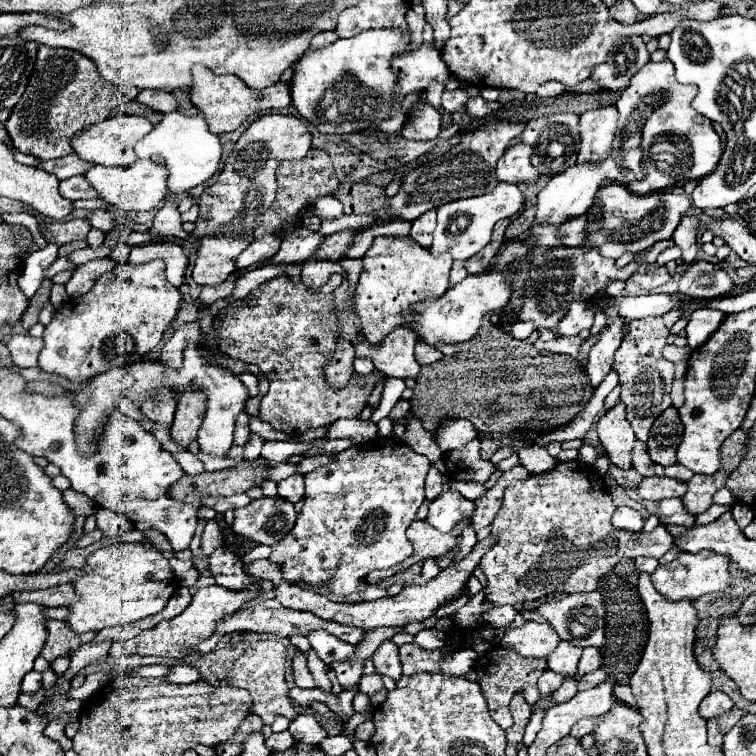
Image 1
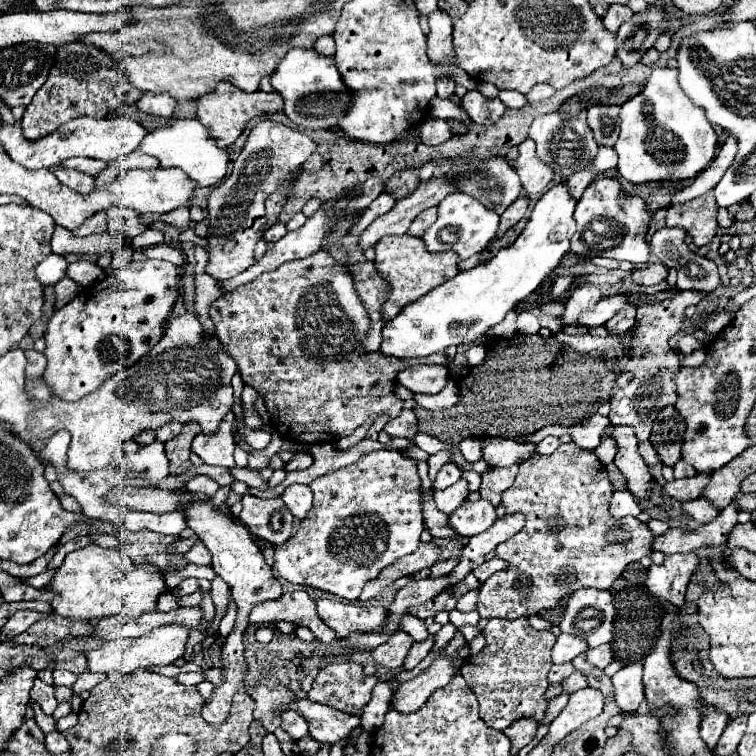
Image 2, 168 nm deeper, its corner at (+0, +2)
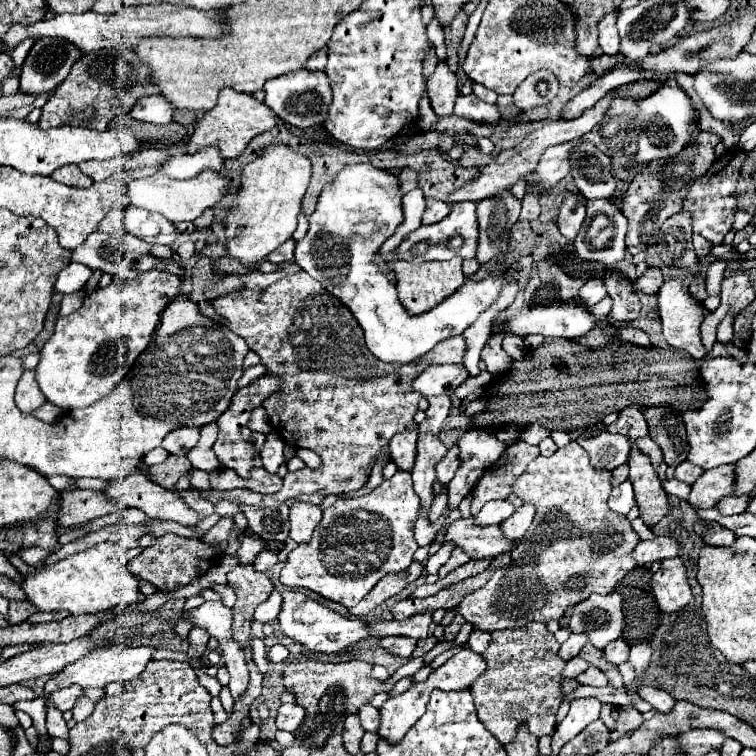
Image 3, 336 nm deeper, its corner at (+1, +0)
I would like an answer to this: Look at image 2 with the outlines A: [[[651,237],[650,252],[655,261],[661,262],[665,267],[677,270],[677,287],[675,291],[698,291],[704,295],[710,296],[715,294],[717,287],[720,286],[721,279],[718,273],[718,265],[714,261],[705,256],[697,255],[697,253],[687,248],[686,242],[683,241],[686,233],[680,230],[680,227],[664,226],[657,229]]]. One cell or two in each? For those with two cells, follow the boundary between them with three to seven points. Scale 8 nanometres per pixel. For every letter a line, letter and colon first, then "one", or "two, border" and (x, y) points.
A: one

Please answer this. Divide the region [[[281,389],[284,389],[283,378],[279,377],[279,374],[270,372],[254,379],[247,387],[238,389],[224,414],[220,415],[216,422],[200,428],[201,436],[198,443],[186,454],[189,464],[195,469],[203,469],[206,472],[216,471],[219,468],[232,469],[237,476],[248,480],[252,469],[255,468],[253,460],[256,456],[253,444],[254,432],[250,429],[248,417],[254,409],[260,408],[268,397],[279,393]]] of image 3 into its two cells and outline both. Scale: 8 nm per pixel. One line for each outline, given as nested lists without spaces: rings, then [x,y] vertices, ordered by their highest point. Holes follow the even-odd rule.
[[[266,372],[261,377],[254,379],[247,387],[238,389],[233,395],[230,406],[216,421],[219,435],[216,442],[214,442],[213,450],[217,460],[221,463],[221,468],[232,469],[233,472],[237,473],[237,476],[248,480],[252,469],[255,468],[253,460],[256,456],[255,445],[253,444],[254,432],[250,429],[248,417],[251,416],[254,409],[260,408],[268,397],[279,393],[281,389],[284,389],[283,378],[279,377],[279,374]]]
[[[213,422],[204,425],[200,428],[200,432],[198,443],[186,454],[186,458],[195,469],[203,469],[206,472],[216,471],[221,468],[221,463],[217,460],[213,450],[214,442],[219,435],[218,424]]]

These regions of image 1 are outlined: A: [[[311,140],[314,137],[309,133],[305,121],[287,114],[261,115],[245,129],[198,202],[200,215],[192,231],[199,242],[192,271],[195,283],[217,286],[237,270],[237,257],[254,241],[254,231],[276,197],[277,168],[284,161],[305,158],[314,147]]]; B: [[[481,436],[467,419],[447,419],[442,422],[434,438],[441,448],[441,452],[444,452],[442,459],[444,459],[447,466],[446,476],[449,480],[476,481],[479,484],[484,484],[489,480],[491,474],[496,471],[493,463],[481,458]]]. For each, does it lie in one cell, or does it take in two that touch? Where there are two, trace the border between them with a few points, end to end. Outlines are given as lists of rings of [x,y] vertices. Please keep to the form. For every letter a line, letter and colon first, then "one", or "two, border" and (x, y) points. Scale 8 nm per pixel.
A: one
B: two, border (479, 439), (473, 438), (459, 448), (448, 450), (444, 453)

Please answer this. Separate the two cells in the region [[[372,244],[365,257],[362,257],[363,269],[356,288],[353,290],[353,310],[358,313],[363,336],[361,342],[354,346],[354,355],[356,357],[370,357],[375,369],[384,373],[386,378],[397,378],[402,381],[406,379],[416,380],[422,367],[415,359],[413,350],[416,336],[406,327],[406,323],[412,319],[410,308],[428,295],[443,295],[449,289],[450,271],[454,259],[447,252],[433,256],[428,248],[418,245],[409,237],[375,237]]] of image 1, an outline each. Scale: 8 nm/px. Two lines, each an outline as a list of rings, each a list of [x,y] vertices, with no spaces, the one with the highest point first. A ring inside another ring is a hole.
[[[375,237],[372,244],[362,257],[363,269],[353,290],[352,305],[361,321],[363,339],[378,345],[395,327],[406,326],[412,319],[412,305],[428,295],[443,295],[449,289],[454,259],[447,252],[433,256],[428,248],[409,237]]]
[[[395,327],[378,345],[362,339],[354,346],[354,355],[370,357],[375,369],[384,373],[386,378],[416,380],[422,367],[415,359],[415,342],[416,336],[408,327]]]

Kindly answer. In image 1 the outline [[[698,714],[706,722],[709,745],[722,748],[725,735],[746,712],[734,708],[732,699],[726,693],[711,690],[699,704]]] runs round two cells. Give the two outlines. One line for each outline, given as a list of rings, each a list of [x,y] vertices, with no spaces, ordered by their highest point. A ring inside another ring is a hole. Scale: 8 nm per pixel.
[[[711,690],[709,695],[706,695],[705,699],[699,704],[698,714],[705,722],[708,722],[710,719],[728,712],[730,709],[734,709],[732,699],[722,691]]]
[[[734,708],[706,722],[709,745],[722,748],[725,735],[745,714],[744,709]]]

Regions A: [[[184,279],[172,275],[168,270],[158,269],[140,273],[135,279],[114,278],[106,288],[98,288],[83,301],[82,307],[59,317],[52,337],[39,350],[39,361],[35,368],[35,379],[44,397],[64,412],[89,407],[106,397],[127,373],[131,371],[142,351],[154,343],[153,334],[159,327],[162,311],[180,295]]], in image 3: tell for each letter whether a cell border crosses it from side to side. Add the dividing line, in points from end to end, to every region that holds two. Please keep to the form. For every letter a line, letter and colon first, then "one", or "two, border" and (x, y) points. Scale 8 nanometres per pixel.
A: one

